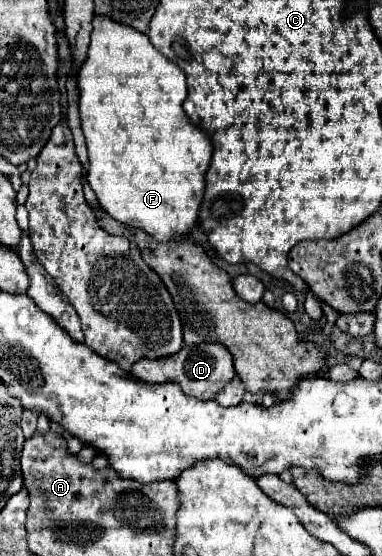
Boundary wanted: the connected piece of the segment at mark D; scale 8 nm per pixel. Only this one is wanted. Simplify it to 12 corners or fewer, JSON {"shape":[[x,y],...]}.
{"shape":[[221,344],[183,346],[173,356],[135,362],[143,382],[175,382],[209,400],[235,378]]}

